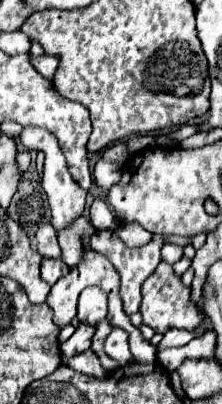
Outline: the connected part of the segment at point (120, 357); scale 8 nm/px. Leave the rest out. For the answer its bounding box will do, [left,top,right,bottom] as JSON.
[105,327,133,367]

